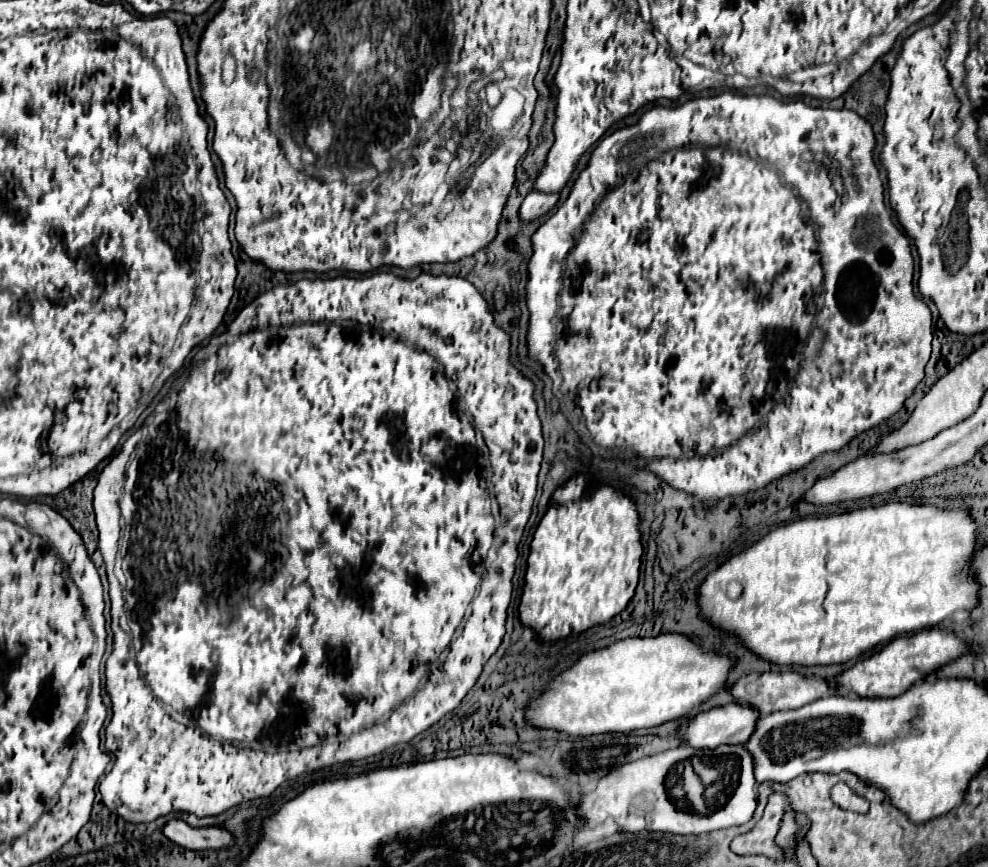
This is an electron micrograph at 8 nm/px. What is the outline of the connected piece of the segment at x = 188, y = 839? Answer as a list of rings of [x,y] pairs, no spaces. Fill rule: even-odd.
[[[171,819],[163,833],[177,845],[191,849],[191,851],[203,851],[203,849],[231,849],[235,845],[235,835],[227,831],[225,827],[205,827],[205,829],[195,829],[189,827],[181,819]]]

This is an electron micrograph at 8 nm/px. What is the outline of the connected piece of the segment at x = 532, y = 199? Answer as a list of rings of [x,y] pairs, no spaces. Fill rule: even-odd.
[[[531,191],[523,205],[519,207],[519,219],[521,221],[533,221],[533,219],[539,219],[543,217],[551,207],[555,207],[559,195],[553,193],[553,195],[545,195],[545,193],[537,193],[537,191]]]

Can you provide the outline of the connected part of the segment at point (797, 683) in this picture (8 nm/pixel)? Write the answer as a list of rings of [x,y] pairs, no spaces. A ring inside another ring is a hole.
[[[787,671],[787,673],[751,673],[743,679],[739,679],[733,687],[731,687],[731,695],[737,699],[737,703],[741,705],[751,705],[755,709],[759,709],[763,715],[773,713],[773,711],[781,711],[781,709],[799,709],[811,701],[817,701],[819,697],[823,697],[827,691],[835,691],[835,687],[821,677],[815,675],[799,675],[795,671]]]

